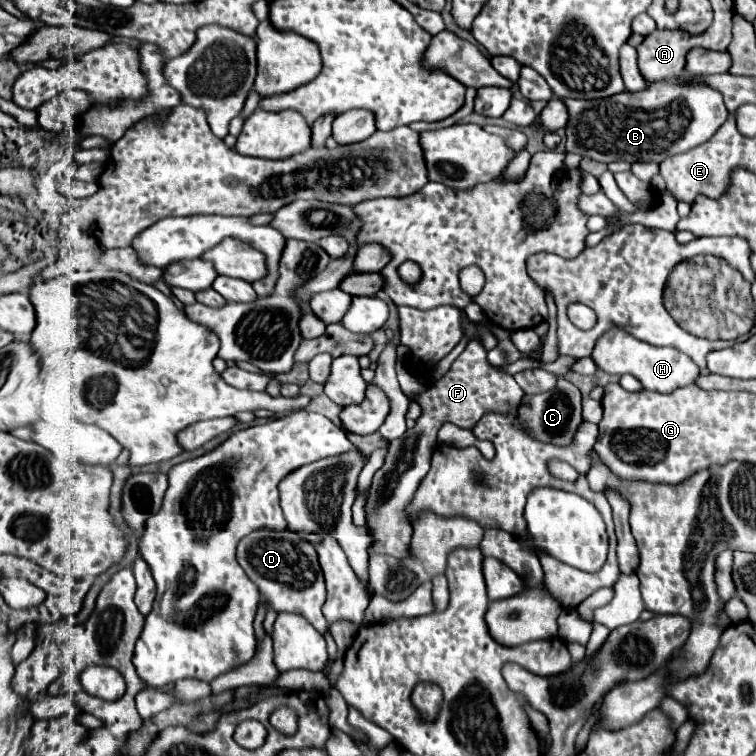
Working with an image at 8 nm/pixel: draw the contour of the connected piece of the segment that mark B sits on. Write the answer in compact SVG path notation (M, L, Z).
M661 81L639 93L623 91L605 101L565 101L569 105L567 151L595 161L655 161L685 153L709 137L727 119L723 95L709 85Z

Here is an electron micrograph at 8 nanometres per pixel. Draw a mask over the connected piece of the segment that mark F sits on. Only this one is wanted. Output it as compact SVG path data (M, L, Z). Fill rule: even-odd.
M471 339L465 351L453 361L451 369L435 383L429 385L427 391L413 395L411 399L419 403L421 417L415 421L413 429L407 429L403 437L389 443L385 465L375 473L369 497L367 497L367 525L373 531L375 543L369 553L387 553L393 557L405 557L411 545L413 529L405 521L405 505L413 499L419 483L429 471L431 455L437 443L437 431L443 423L453 423L463 429L473 429L477 421L489 413L499 411L507 413L511 405L519 405L523 399L523 389L517 385L513 375L495 369L487 361L487 351L483 349L479 339Z

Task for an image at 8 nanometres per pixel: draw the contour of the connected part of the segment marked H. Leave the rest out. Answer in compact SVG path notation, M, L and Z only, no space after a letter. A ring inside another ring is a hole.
M619 327L605 331L597 339L591 359L605 373L617 373L617 375L629 373L629 375L637 377L645 389L657 391L657 393L669 393L673 389L679 389L681 385L691 385L695 381L695 377L699 375L697 365L693 365L693 361L689 357L685 357L685 353L681 353L677 349L653 347L645 341L637 341L633 335L629 335L627 331L623 331Z

